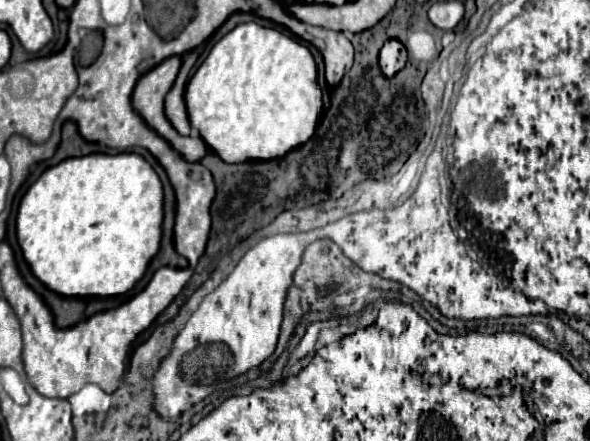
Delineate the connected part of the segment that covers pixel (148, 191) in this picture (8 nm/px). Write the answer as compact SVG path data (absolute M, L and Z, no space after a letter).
M92 153L46 169L24 195L16 237L32 273L68 297L110 297L130 291L160 249L164 191L158 173L136 153Z

